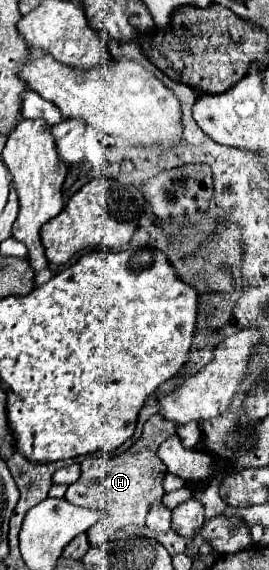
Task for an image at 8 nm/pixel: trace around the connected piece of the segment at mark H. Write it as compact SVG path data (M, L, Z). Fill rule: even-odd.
M152 415L144 423L142 437L122 455L88 455L88 459L82 461L80 481L70 485L64 497L74 505L92 507L102 513L102 519L88 531L88 541L92 547L106 551L106 543L110 543L112 537L125 537L125 531L130 533L130 529L144 525L148 509L164 495L162 479L166 467L158 459L158 447L174 433L174 421L168 421L162 415Z

